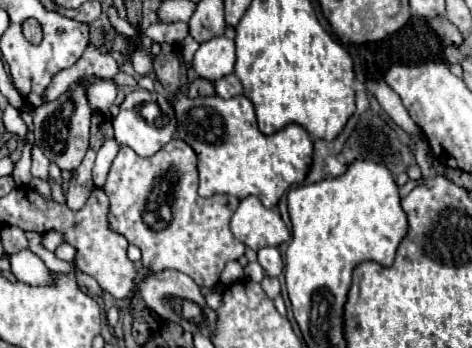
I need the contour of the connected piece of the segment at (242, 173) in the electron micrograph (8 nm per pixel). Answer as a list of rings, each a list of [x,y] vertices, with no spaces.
[[[180,94],[172,100],[172,106],[178,118],[178,138],[186,140],[198,156],[198,194],[202,198],[232,194],[242,200],[254,194],[266,208],[274,208],[282,194],[292,184],[302,182],[310,172],[314,152],[310,134],[298,124],[288,124],[272,136],[262,134],[256,124],[254,106],[246,96],[234,96],[230,100],[220,96],[192,100]]]

